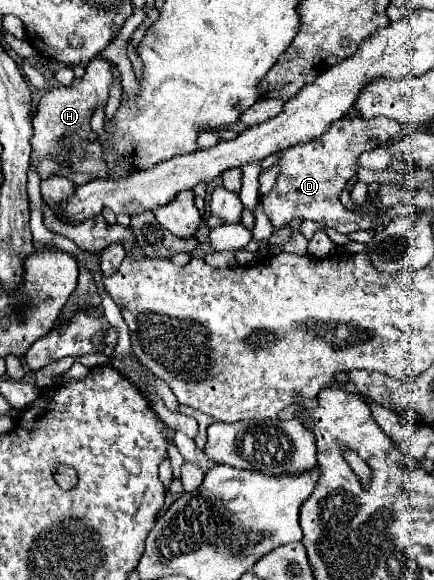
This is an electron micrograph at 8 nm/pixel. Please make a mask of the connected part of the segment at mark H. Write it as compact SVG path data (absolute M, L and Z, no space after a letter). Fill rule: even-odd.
M94 58L86 66L84 78L76 78L70 86L58 86L50 90L36 106L32 114L32 158L30 170L38 172L38 176L64 176L72 180L76 186L90 182L92 178L108 178L106 164L102 160L102 146L98 136L90 128L90 116L98 106L104 106L108 100L108 86L112 84L112 64L102 58ZM64 140L70 140L70 148L66 148Z

